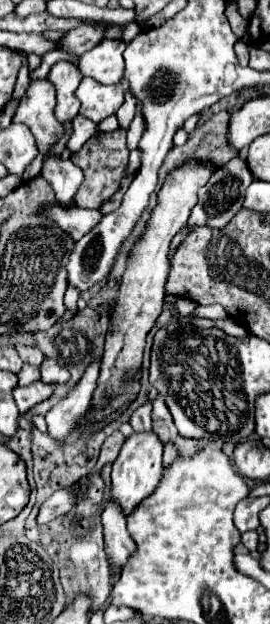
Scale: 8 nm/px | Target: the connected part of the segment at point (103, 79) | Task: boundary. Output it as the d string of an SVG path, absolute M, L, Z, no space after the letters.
M101 40L95 48L79 58L79 70L83 76L91 76L101 84L117 84L123 78L125 62L123 50L127 42L123 40Z

